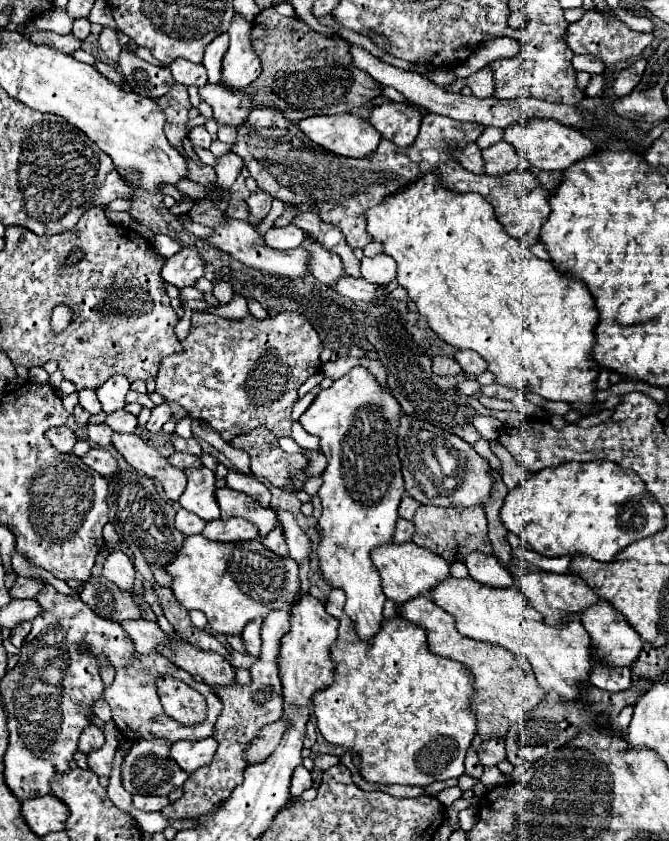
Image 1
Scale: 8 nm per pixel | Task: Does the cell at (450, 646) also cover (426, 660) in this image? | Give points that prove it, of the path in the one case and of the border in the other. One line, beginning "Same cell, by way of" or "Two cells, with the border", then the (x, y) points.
Two cells, with the border (424, 630), (427, 631), (427, 642), (433, 654), (452, 658), (469, 667)

